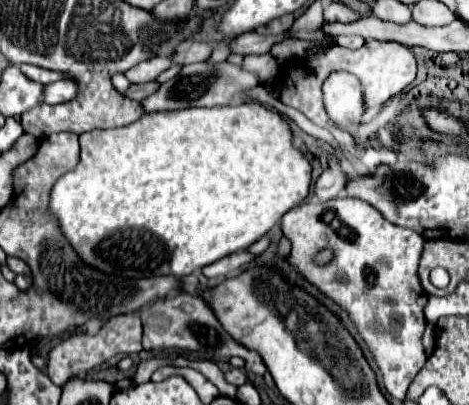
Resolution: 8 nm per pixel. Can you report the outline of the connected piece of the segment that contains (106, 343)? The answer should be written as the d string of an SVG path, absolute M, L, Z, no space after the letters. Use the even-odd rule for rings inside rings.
M118 315L108 319L100 331L96 335L86 335L86 333L74 333L70 335L66 341L62 341L60 345L52 347L52 351L48 353L48 365L46 365L46 375L56 383L56 385L64 385L66 379L76 377L78 373L88 373L90 369L102 365L104 361L108 361L110 357L124 353L140 353L142 351L142 323L138 317L134 315Z

